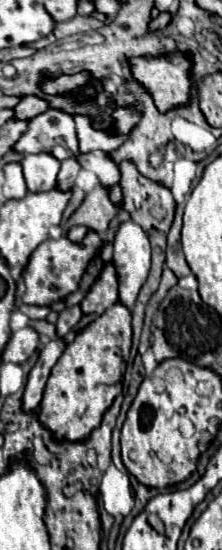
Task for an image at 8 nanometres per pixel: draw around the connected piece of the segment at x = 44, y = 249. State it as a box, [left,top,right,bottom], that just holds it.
[23,232,101,306]

